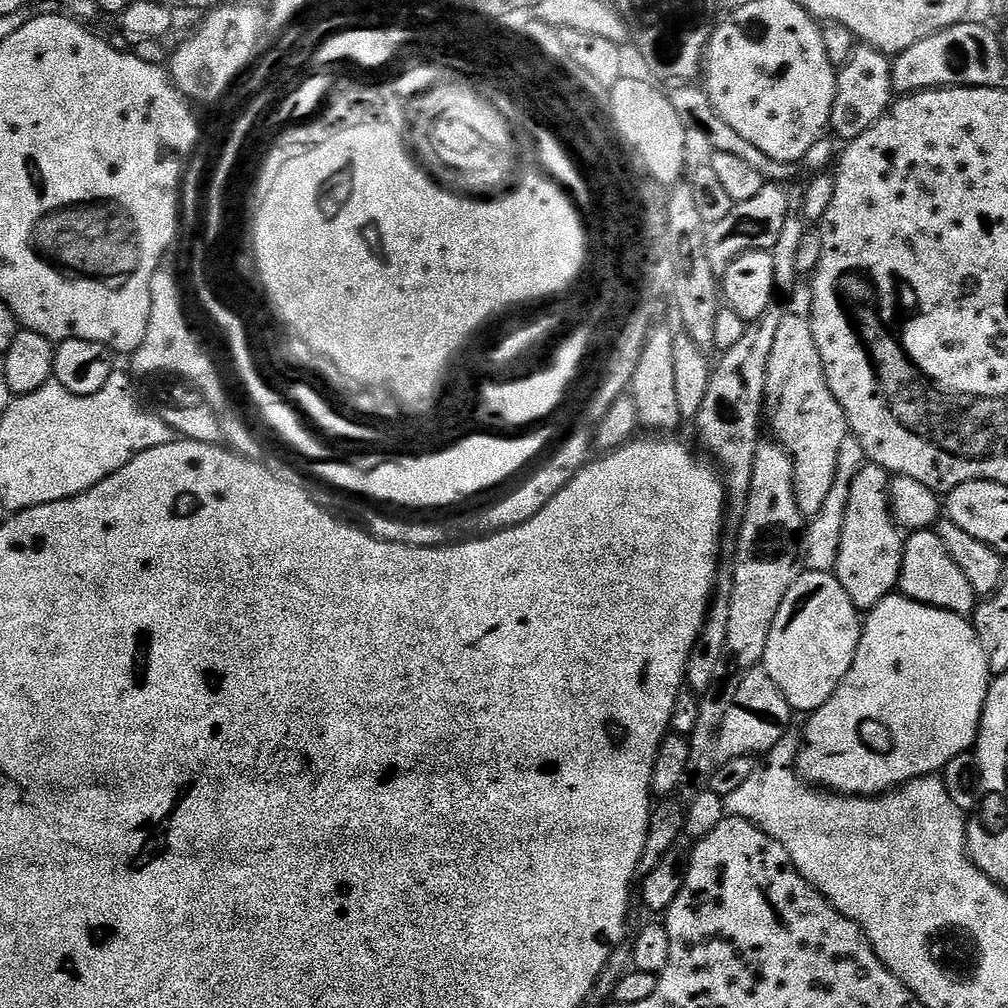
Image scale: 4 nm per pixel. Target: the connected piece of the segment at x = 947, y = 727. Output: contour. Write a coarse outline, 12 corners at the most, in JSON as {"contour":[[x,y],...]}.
{"contour":[[882,598],[795,769],[873,798],[971,753],[971,619]]}

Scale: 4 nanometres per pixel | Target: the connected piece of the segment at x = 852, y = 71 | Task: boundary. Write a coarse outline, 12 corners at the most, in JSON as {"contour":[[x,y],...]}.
{"contour":[[860,44],[839,65],[831,131],[866,134],[894,103],[892,60]]}

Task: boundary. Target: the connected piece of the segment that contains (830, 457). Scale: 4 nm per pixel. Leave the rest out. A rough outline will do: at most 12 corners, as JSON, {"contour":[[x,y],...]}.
{"contour":[[812,290],[787,297],[764,416],[788,451],[800,513],[834,486],[849,436],[812,329]]}

